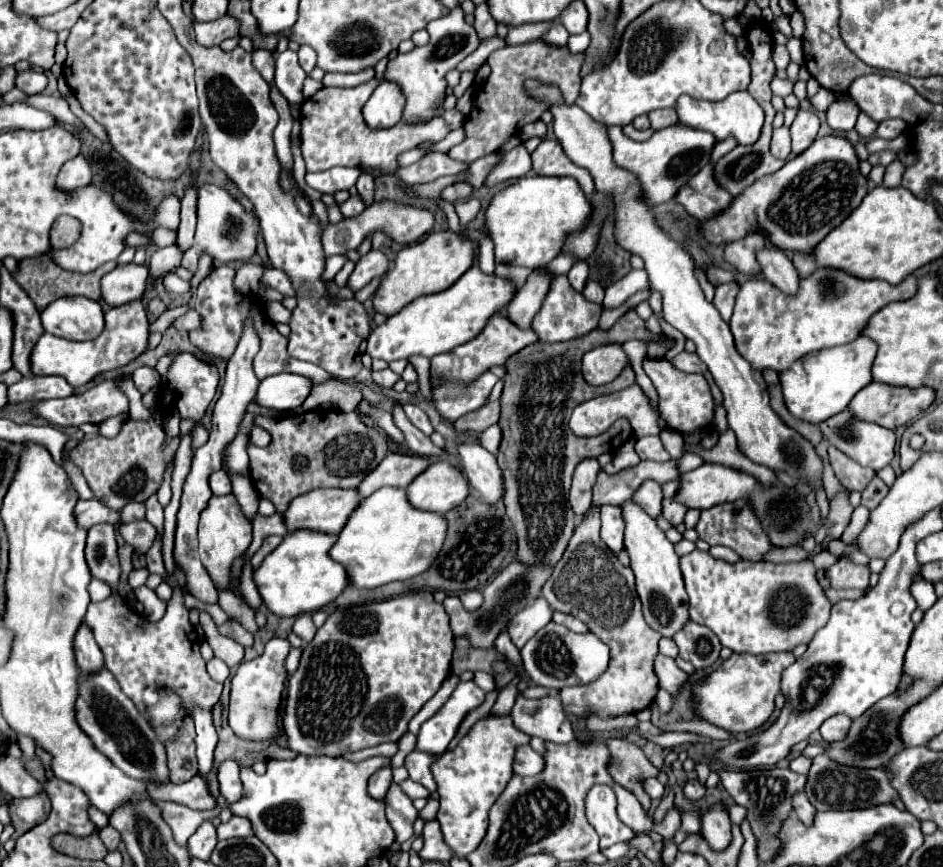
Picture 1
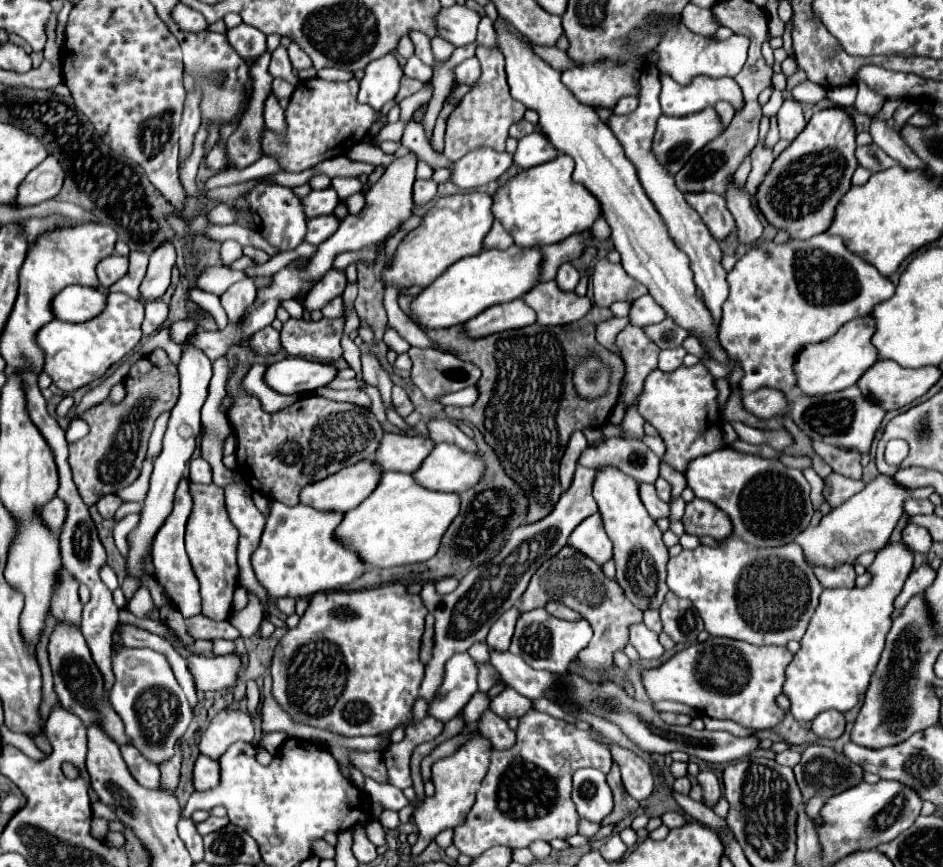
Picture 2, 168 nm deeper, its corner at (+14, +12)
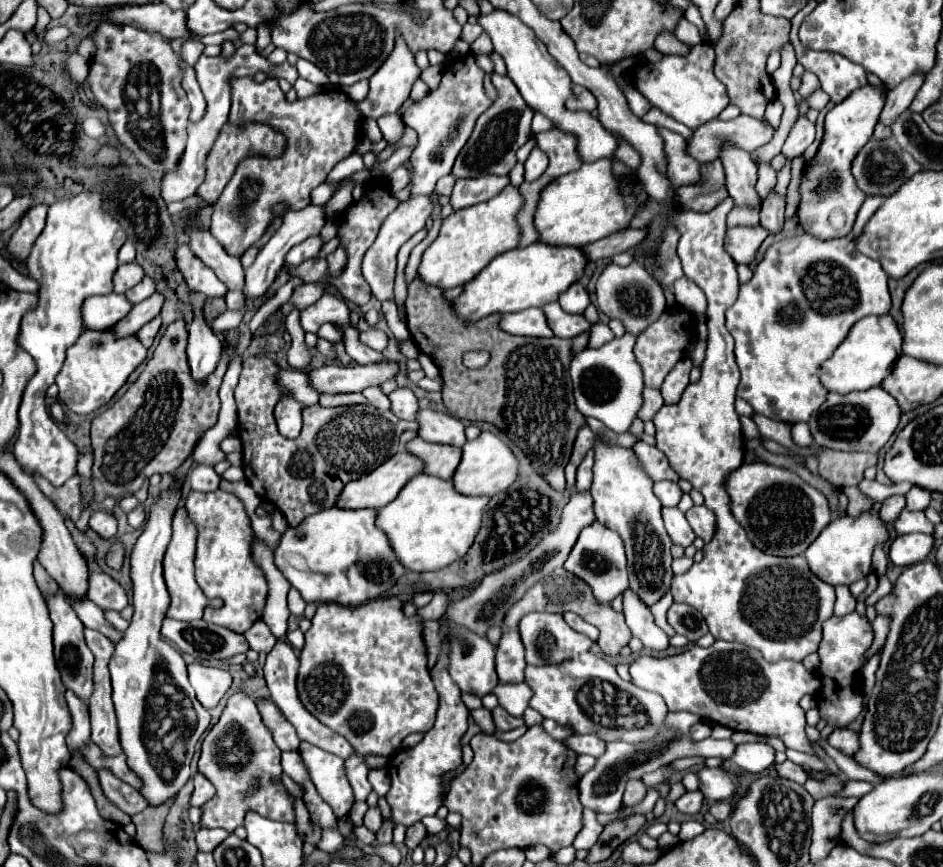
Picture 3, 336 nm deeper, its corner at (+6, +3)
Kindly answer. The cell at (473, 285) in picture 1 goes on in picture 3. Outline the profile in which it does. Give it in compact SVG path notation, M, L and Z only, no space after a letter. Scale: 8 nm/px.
M534 242L526 248L514 248L496 256L480 276L470 280L464 286L462 296L454 300L454 310L460 318L478 320L482 316L500 312L520 312L532 306L542 308L558 298L572 282L578 282L584 276L588 258L580 248L556 248L552 244Z

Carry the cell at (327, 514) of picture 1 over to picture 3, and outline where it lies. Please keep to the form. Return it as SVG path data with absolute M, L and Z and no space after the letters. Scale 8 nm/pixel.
M402 448L400 452L396 452L396 456L392 456L390 460L386 460L382 466L378 466L368 476L360 478L356 482L348 482L346 488L344 488L344 492L338 498L336 506L350 508L350 510L360 510L360 508L376 508L376 510L380 510L386 504L390 504L398 496L398 492L406 486L406 482L412 476L420 474L422 468L424 468L424 462L420 458L416 458L414 454L410 454L406 448Z

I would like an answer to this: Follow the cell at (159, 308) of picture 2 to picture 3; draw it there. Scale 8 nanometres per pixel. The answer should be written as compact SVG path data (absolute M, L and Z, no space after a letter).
M156 316L154 320L150 320L148 324L144 324L138 332L136 332L136 336L140 336L140 342L146 346L146 348L150 348L152 346L152 342L154 342L154 336L158 334L158 330L160 330L160 316Z

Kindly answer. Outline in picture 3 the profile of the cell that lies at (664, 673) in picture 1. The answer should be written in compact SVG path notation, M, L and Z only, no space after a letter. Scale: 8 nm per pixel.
M632 590L624 592L624 616L632 634L640 638L648 650L668 648L666 632L660 626L656 626L650 608Z

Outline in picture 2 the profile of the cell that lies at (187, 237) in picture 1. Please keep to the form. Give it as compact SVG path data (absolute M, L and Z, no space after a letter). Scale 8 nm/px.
M164 241L160 243L160 247L156 247L156 251L152 251L148 273L140 285L142 299L158 299L166 293L174 261L176 261L176 247L172 241Z

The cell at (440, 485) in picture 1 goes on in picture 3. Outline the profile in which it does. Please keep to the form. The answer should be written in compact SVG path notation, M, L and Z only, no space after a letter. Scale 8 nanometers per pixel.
M482 432L476 440L464 444L462 462L454 474L456 490L466 496L494 496L506 490L518 476L518 458L514 452L492 432Z

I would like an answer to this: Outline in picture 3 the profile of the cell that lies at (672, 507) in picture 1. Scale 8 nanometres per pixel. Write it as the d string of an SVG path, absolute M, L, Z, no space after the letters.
M656 482L654 484L654 494L662 502L662 506L676 506L680 502L682 490L676 482Z

